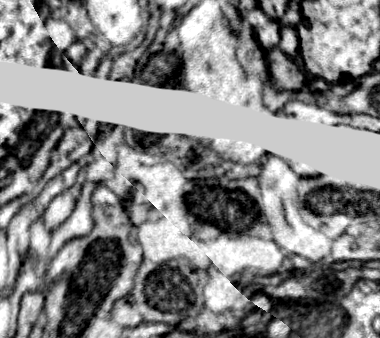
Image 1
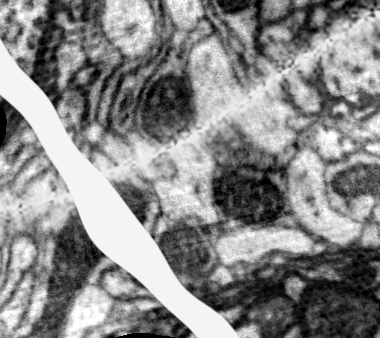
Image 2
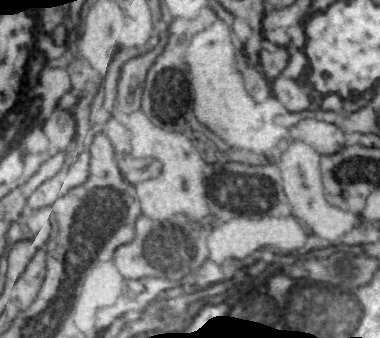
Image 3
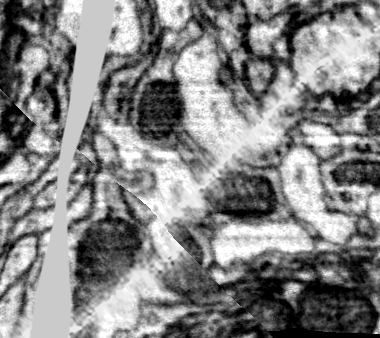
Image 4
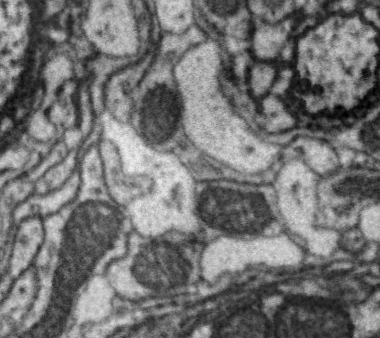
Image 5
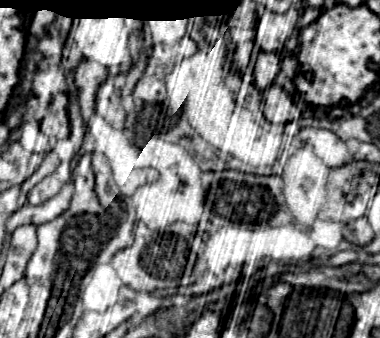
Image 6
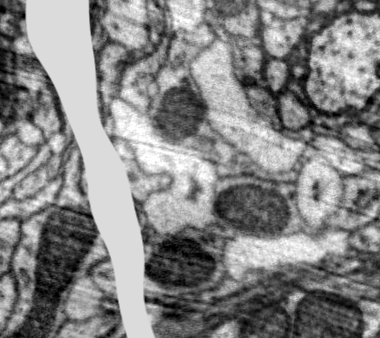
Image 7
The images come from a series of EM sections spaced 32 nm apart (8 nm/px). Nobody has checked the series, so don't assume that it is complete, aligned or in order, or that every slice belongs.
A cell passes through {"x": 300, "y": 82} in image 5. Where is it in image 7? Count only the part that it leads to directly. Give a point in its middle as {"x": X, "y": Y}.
{"x": 350, "y": 59}

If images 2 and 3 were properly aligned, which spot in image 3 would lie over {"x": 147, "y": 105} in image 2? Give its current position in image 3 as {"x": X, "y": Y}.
{"x": 154, "y": 91}

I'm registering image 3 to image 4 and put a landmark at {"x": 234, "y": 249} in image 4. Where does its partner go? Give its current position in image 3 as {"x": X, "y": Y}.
{"x": 230, "y": 246}

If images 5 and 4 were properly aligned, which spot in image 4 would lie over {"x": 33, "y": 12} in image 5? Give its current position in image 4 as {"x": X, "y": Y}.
{"x": 5, "y": 4}

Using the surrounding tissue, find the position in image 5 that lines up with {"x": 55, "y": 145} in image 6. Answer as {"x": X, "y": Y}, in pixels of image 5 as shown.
{"x": 61, "y": 135}

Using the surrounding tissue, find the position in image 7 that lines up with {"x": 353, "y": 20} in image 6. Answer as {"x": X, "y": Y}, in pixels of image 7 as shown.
{"x": 366, "y": 26}

